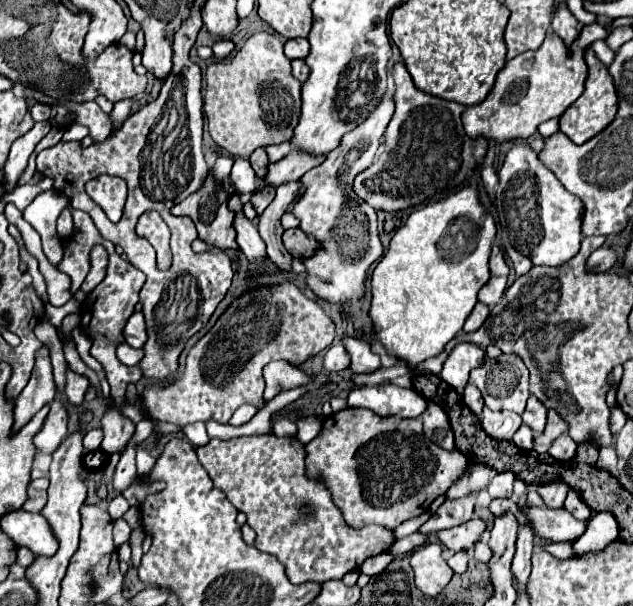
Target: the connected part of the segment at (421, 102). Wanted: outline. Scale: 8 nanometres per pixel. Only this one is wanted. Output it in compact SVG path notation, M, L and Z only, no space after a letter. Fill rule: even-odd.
M402 61L394 65L392 79L396 85L396 111L384 133L384 143L390 143L390 149L384 149L384 153L376 157L372 167L356 177L356 195L374 209L386 213L434 203L444 199L446 195L456 193L458 187L466 183L468 173L472 175L478 161L486 157L488 149L484 143L472 141L464 133L460 121L464 107L460 103L444 101L416 89Z

